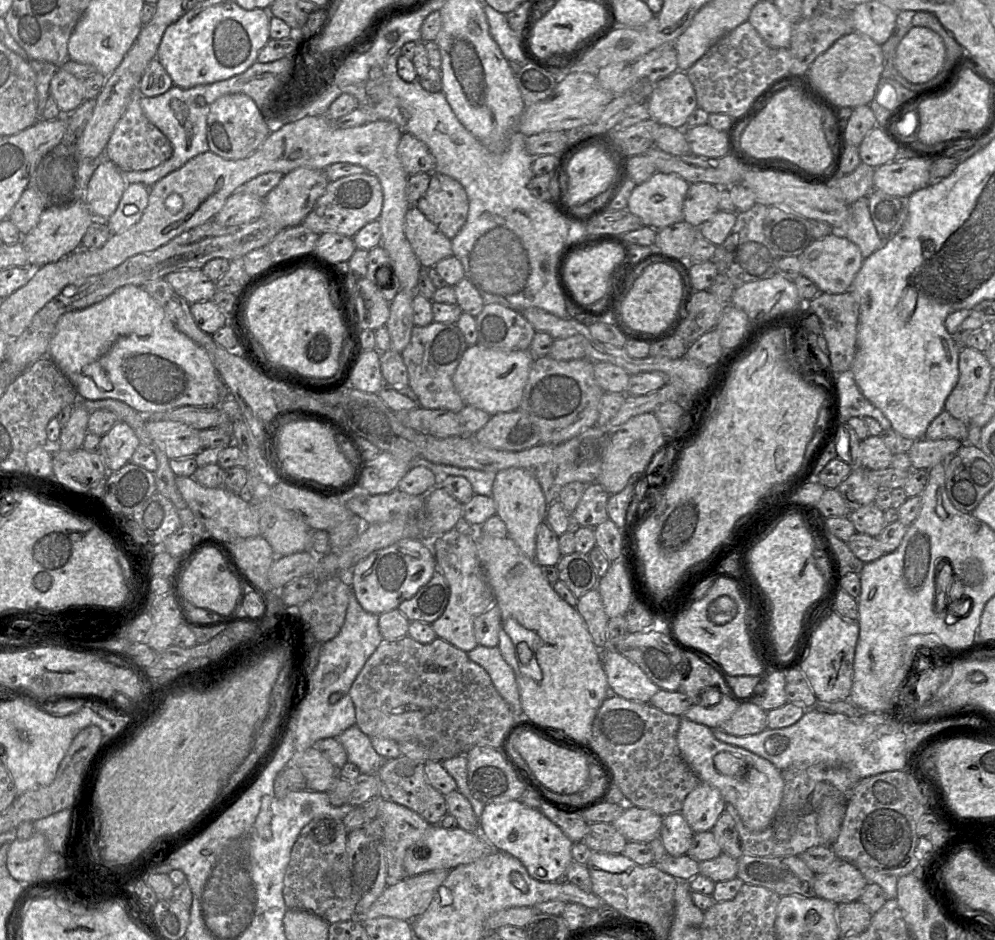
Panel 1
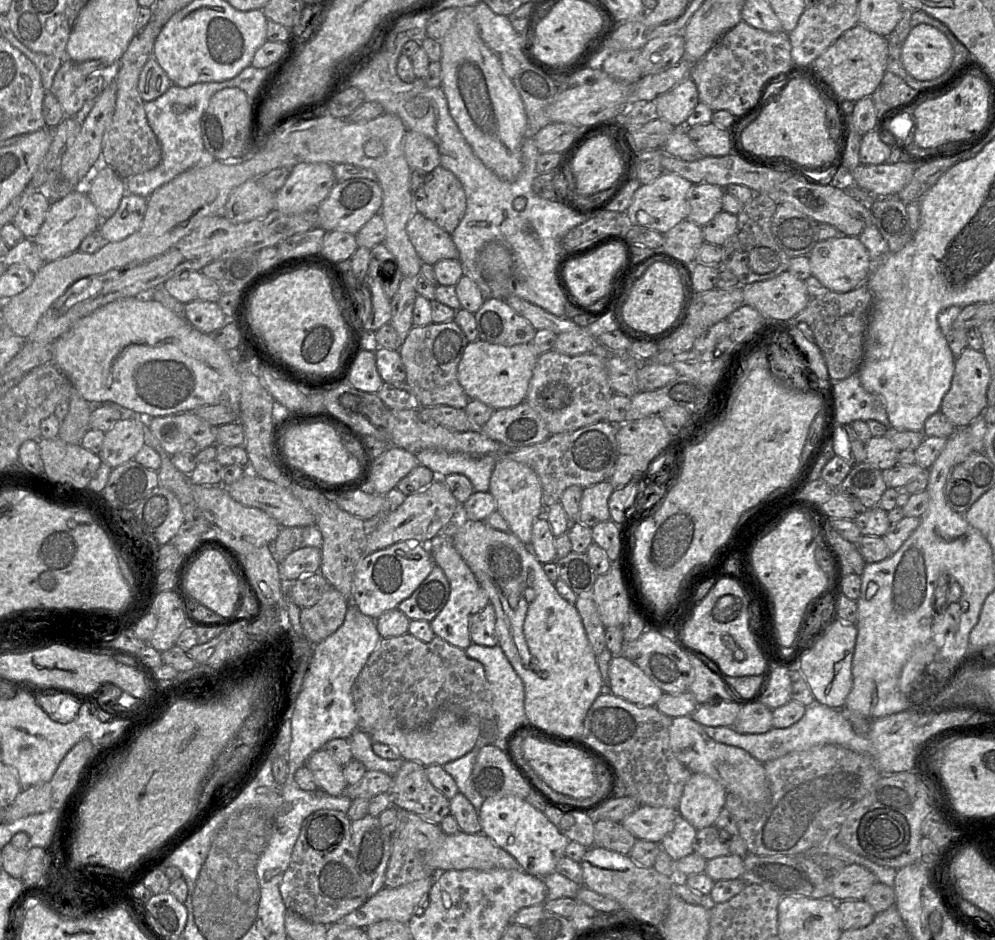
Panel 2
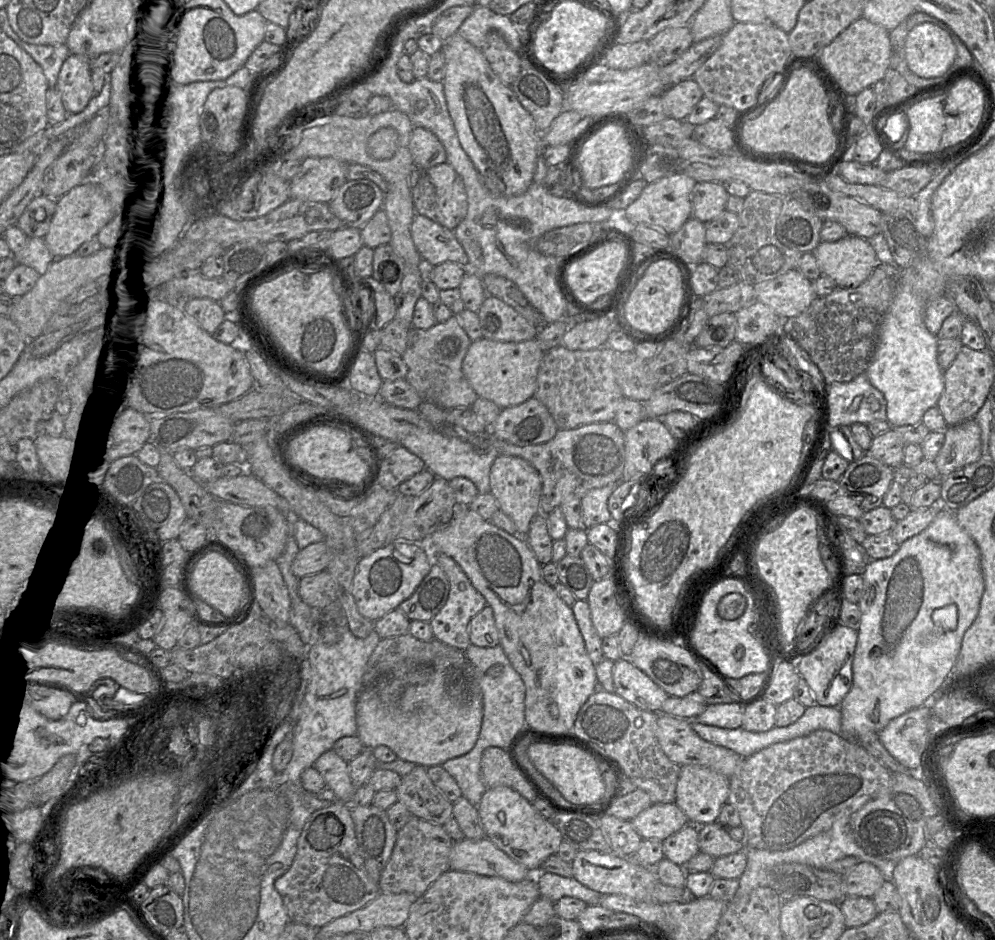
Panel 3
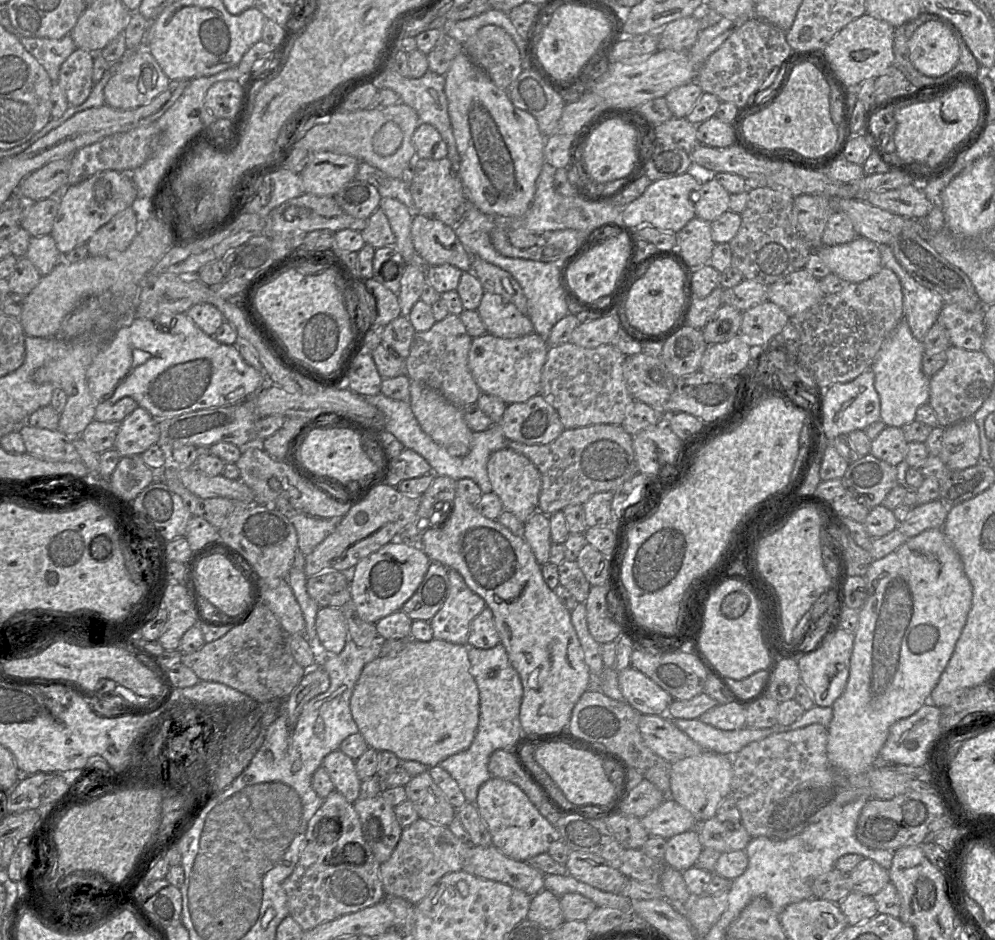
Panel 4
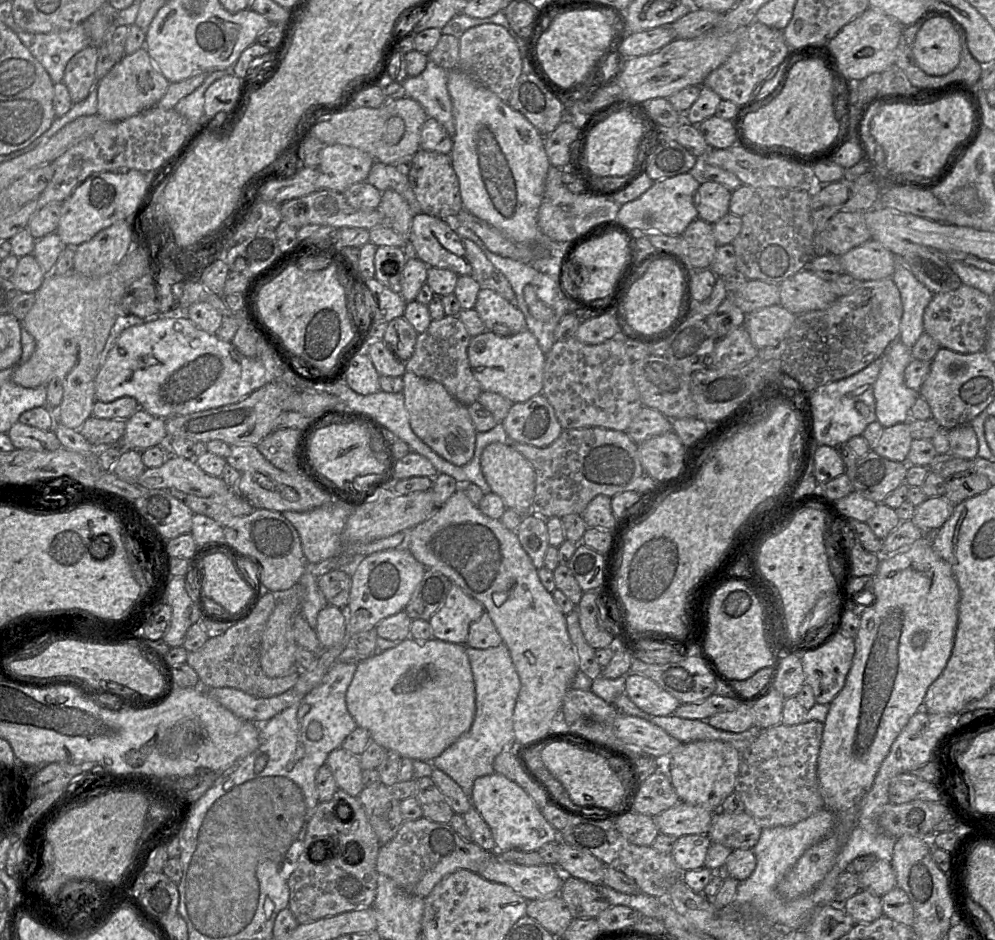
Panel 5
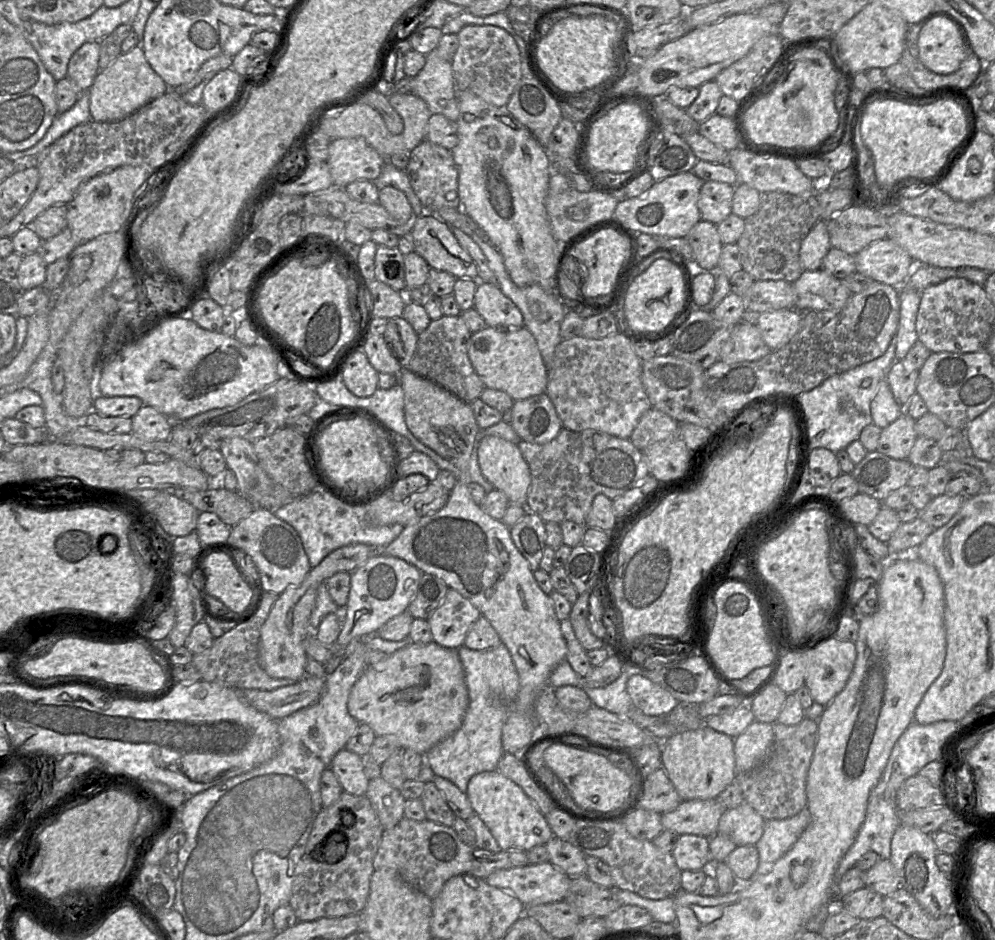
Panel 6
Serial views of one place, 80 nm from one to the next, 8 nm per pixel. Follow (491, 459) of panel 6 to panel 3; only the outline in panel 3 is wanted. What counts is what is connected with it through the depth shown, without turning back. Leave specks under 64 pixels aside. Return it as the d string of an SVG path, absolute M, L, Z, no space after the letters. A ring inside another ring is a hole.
M498 455L491 465L489 479L490 493L499 509L513 521L517 534L525 537L532 518L540 512L542 484L538 471L523 458Z

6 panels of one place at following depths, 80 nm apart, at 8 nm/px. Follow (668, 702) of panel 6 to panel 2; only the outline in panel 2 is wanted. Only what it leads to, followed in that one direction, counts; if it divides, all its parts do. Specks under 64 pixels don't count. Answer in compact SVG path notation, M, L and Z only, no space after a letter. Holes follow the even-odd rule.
M614 655L608 668L608 684L613 695L637 706L656 706L663 695L658 687L636 664L624 655Z

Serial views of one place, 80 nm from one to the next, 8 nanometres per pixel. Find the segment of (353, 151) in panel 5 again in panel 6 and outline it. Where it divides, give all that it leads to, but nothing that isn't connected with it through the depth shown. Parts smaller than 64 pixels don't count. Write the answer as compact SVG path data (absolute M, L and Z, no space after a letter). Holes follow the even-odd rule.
M362 138L333 139L328 148L327 164L333 184L345 188L359 181L375 181L387 159Z

